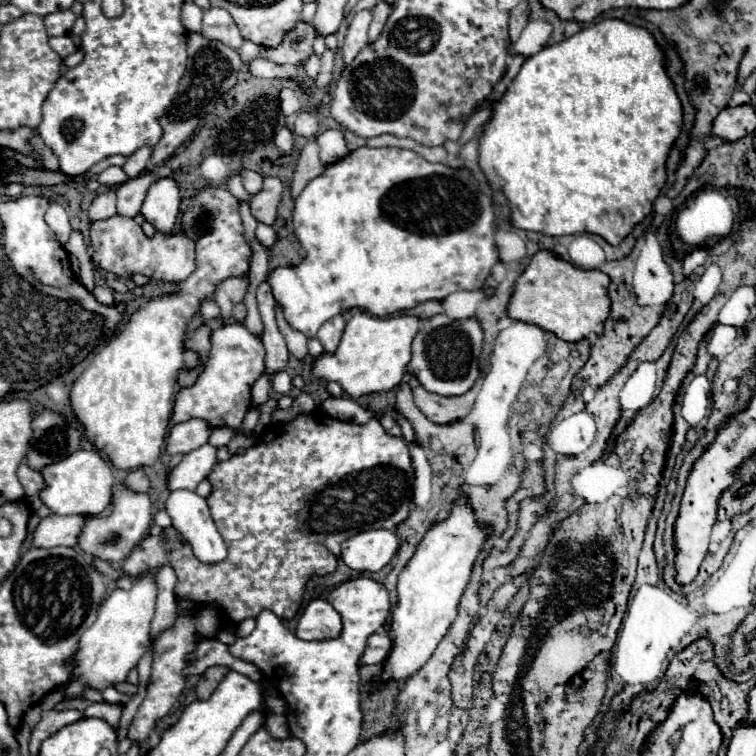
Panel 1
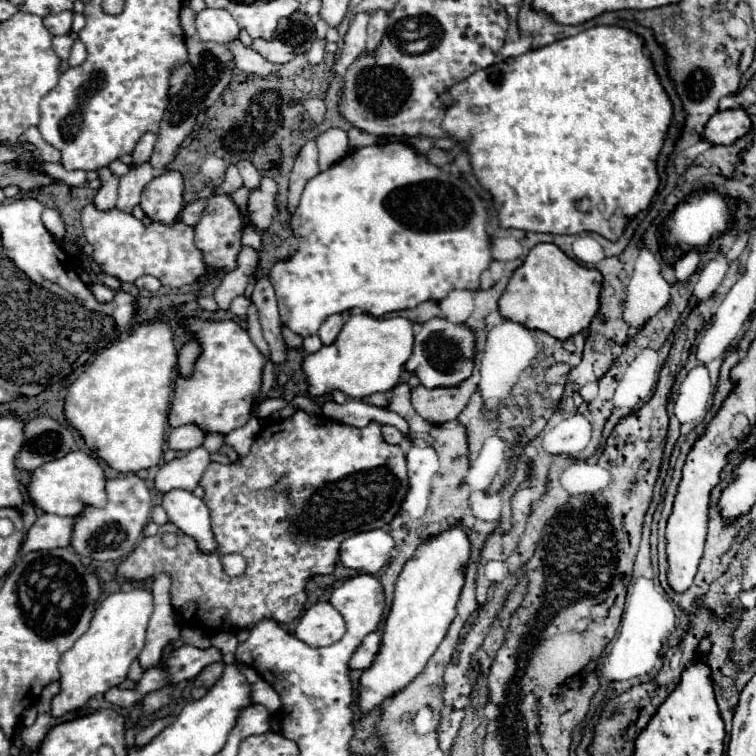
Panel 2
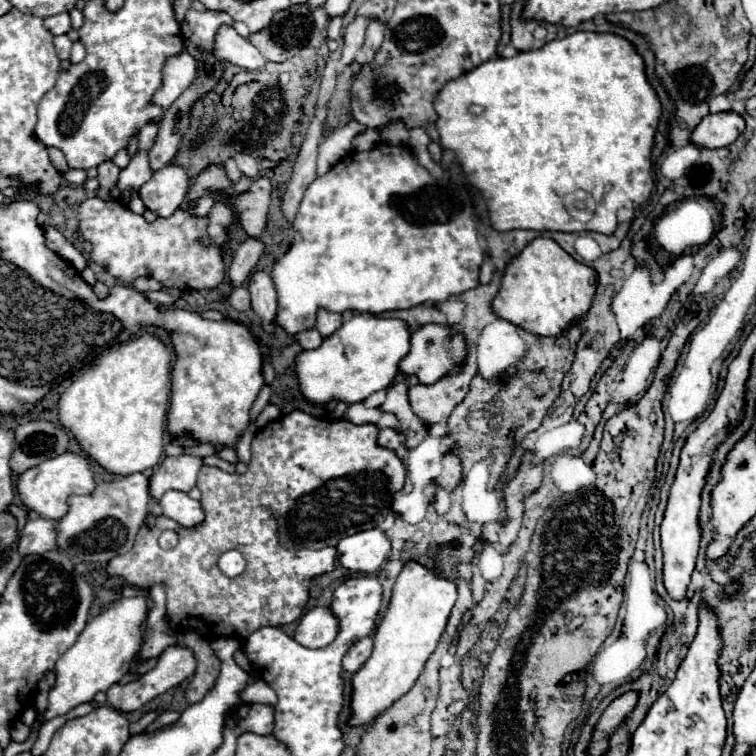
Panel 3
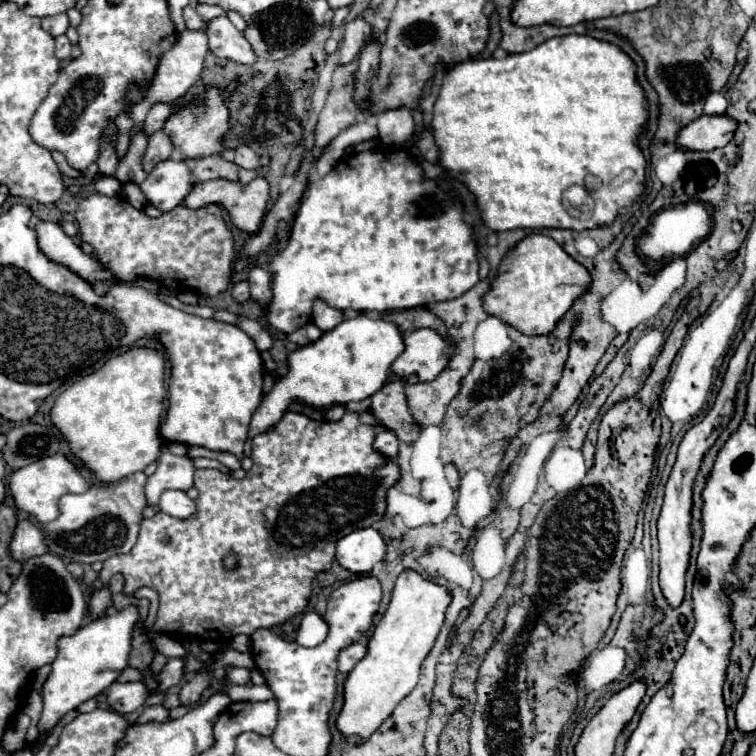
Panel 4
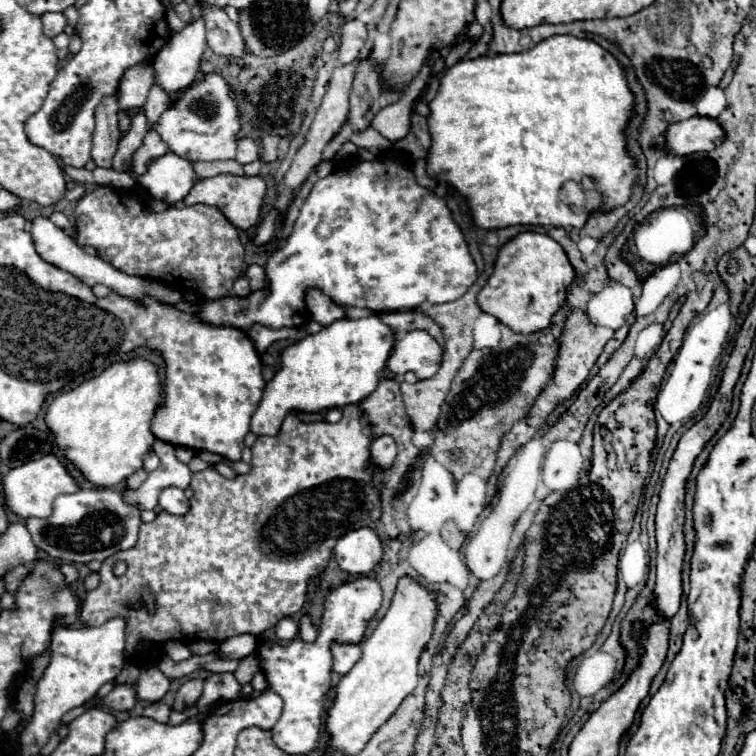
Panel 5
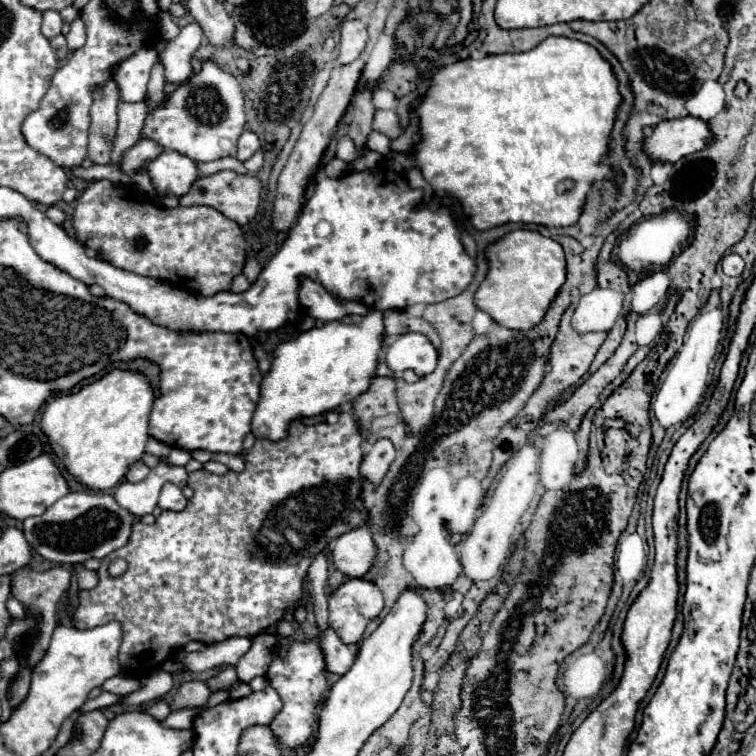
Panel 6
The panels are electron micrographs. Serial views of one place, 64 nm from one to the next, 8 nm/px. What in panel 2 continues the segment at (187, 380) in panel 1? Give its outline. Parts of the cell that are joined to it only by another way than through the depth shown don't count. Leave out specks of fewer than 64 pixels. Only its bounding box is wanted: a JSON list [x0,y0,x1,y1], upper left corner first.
[178,340,200,376]

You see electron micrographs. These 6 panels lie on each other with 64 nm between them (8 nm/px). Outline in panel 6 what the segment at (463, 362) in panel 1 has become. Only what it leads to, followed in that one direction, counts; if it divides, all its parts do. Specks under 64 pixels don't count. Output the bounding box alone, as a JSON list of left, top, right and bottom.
[386,332,438,376]

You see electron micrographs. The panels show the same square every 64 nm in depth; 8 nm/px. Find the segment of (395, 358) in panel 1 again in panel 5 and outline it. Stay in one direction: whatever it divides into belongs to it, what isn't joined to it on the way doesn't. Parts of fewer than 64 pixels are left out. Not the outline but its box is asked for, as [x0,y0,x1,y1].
[252,314,392,436]

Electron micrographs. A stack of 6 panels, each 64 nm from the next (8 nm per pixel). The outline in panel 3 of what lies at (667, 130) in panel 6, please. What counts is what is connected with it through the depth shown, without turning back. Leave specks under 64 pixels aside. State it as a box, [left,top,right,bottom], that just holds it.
[690,112,744,148]

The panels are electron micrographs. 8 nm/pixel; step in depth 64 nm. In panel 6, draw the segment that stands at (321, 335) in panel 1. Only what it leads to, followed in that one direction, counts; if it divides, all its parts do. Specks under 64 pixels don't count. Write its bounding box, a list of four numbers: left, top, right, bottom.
[298,276,368,322]

